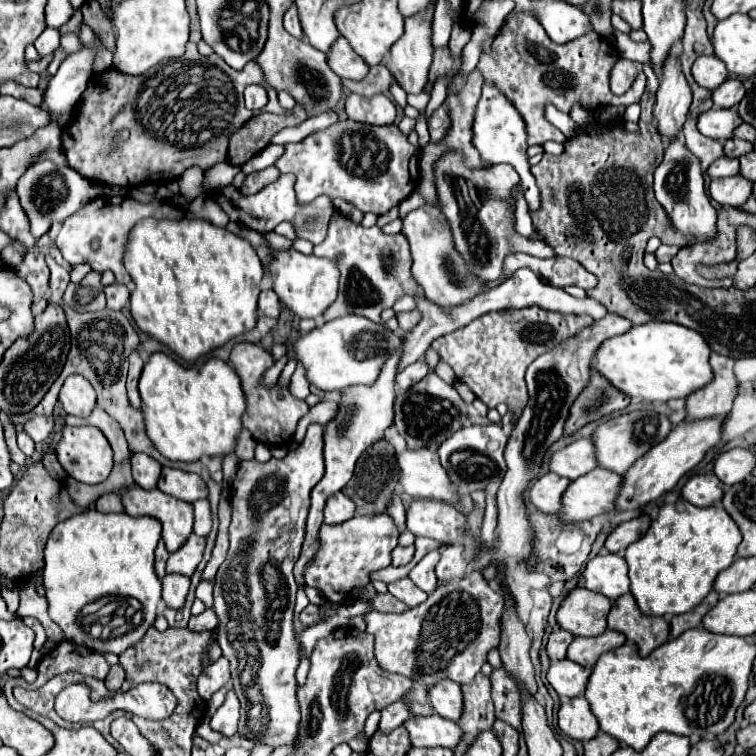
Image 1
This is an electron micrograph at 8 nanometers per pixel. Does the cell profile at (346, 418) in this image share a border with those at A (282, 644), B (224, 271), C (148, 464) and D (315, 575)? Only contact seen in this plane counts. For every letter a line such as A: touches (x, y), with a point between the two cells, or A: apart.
A: touches (310, 505)
B: apart
C: apart
D: touches (314, 553)

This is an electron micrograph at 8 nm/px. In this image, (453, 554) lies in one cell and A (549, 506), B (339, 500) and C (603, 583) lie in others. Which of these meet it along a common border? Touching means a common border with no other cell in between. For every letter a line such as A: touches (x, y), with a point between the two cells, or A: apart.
A: apart
B: apart
C: apart

